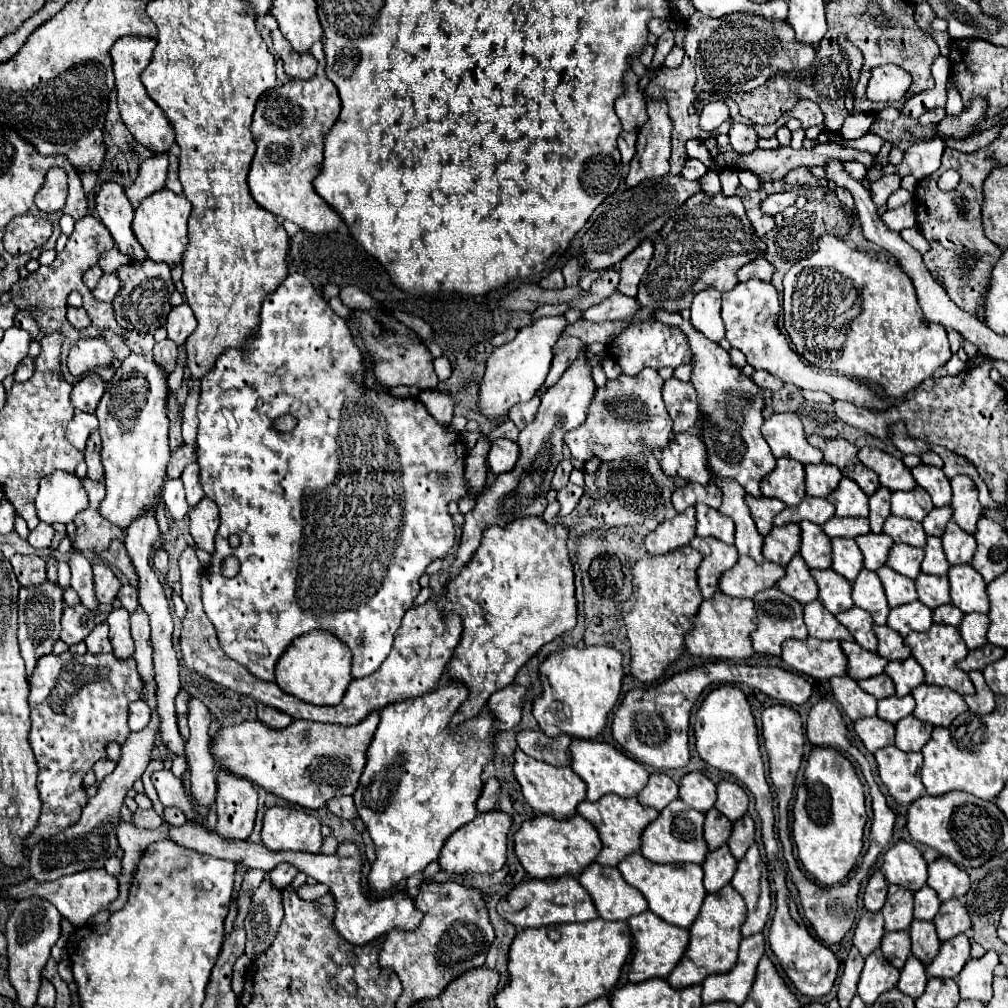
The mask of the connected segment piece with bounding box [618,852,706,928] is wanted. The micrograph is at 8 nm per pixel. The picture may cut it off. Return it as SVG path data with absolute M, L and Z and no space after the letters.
M634 852L618 864L618 870L630 886L638 888L644 894L648 908L654 914L658 914L666 922L676 924L680 928L692 926L692 922L696 920L696 916L700 912L704 896L706 896L706 890L702 886L702 876L704 876L702 866L698 866L698 864L678 864L678 866L654 864L648 858L644 858L640 852Z

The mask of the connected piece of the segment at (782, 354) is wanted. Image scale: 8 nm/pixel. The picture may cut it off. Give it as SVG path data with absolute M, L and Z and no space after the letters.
M762 280L738 282L730 292L722 294L722 320L726 324L726 340L732 344L732 348L744 352L748 364L754 370L766 370L778 376L786 384L794 384L804 390L822 390L830 394L834 400L846 400L854 406L888 410L888 404L882 398L878 398L874 390L870 390L860 380L822 372L814 368L810 362L806 362L796 350L792 350L792 346L786 340L786 334L778 326L780 310L782 308L780 308L778 292L770 282L762 282Z

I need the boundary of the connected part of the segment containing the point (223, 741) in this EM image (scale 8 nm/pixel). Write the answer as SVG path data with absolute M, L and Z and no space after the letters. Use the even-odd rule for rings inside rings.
M378 712L356 726L294 720L288 728L272 730L260 720L252 720L220 728L212 736L210 750L218 768L246 778L266 792L302 808L324 808L330 798L352 796L358 788L366 766L366 748L370 746L378 722Z

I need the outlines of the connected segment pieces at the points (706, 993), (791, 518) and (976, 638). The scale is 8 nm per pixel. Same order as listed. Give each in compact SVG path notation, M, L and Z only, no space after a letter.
M752 934L740 940L740 954L736 966L726 974L706 976L702 982L702 1002L712 1004L718 1000L728 1000L738 1006L744 1004L750 986L756 976L758 960L764 954L764 936Z
M806 496L798 506L786 506L780 514L774 516L774 524L776 526L784 526L788 522L802 522L802 520L810 520L816 524L824 524L830 520L830 516L834 516L834 504L830 504L826 498L812 498Z
M978 612L964 614L958 630L960 630L968 650L984 646L986 644L986 630L988 630L988 616L978 614Z

